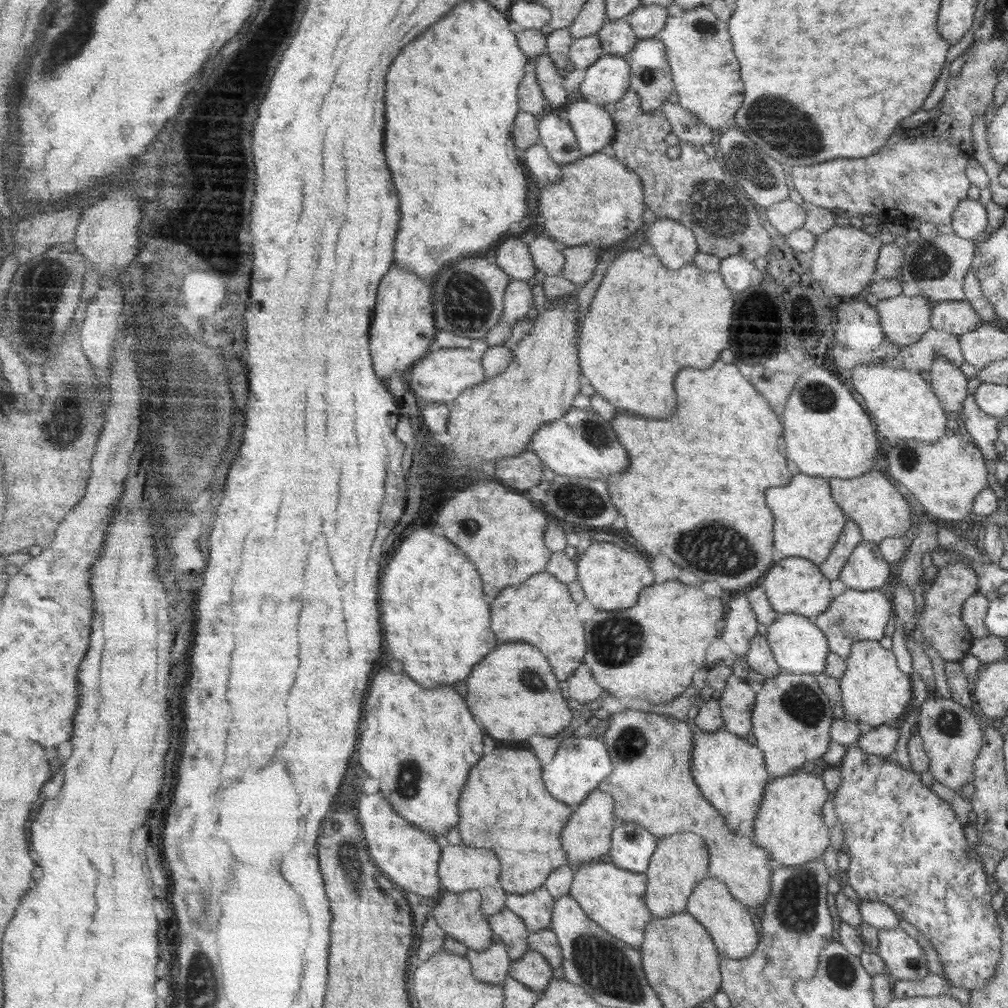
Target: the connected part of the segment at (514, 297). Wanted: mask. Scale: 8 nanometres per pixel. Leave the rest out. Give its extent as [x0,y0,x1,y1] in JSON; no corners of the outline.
[503,279,535,326]

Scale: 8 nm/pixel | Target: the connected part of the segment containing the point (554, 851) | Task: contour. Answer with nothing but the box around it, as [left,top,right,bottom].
[459,748,575,895]

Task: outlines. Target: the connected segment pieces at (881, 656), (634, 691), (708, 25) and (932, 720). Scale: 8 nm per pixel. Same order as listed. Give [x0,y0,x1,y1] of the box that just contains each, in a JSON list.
[[840,640,913,727],[585,580,724,704],[658,2,744,131],[918,695,983,792]]

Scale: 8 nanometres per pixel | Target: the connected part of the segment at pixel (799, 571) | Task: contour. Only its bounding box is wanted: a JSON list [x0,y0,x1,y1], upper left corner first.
[760,557,833,620]

